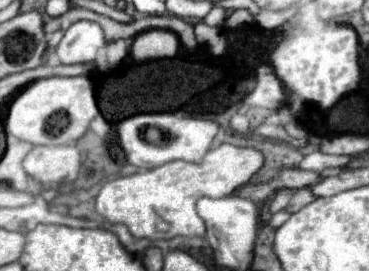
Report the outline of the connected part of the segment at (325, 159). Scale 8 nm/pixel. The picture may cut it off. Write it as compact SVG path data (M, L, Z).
M316 150L312 154L306 154L296 168L312 170L312 172L322 172L326 168L342 168L348 162L350 162L350 156L330 156L330 154L322 154L320 150Z

